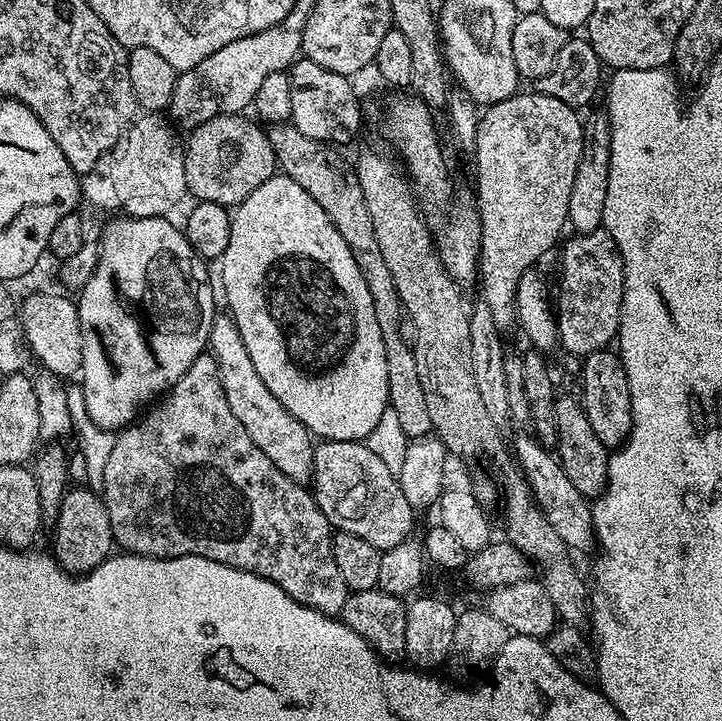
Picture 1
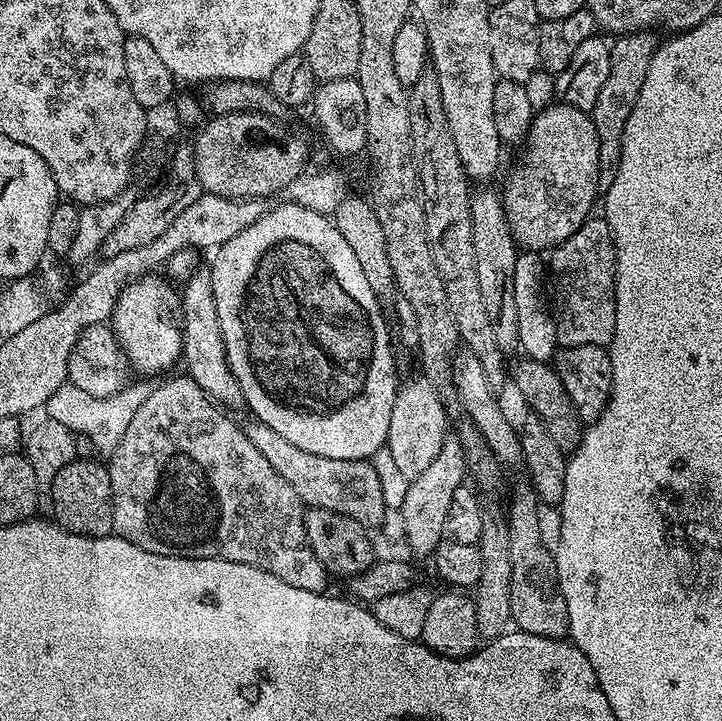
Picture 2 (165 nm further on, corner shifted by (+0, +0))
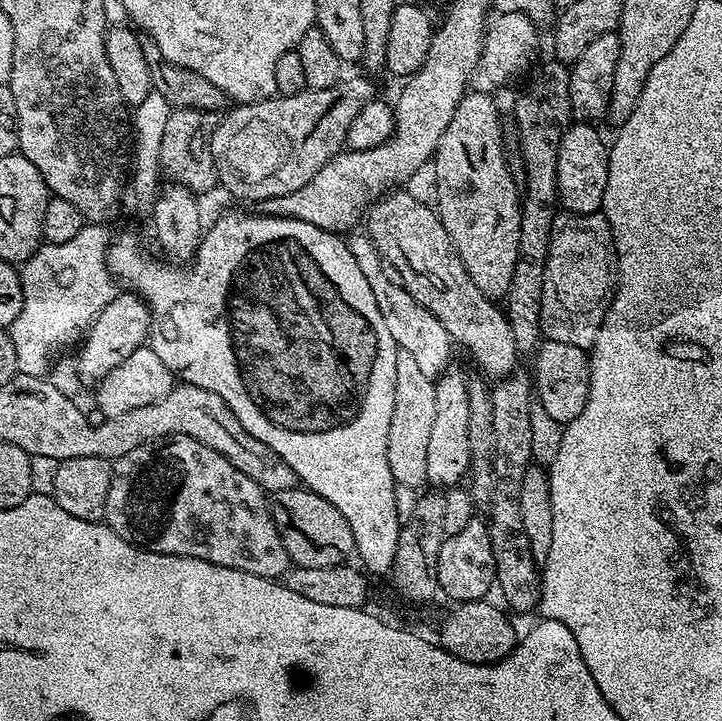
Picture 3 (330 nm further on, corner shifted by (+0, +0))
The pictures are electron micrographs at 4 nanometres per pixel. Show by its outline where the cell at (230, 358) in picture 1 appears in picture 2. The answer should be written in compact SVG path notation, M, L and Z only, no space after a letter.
M208 266L197 268L189 280L183 281L180 292L180 311L182 313L182 327L184 330L184 350L182 355L183 367L186 375L217 405L241 407L244 404L244 395L234 378L228 365L226 350L222 342L222 330L218 326L218 310L214 306L214 286L212 285L212 269Z

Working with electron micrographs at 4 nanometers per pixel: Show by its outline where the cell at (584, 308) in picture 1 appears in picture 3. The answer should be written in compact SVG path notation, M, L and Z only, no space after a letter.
M561 211L552 223L542 282L540 330L544 340L591 349L594 338L616 296L618 269L610 222L603 211L574 214Z

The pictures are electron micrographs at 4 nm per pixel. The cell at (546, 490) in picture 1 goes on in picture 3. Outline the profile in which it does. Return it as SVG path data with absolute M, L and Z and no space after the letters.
M367 234L350 238L348 236L346 243L350 254L354 254L354 262L358 262L358 270L362 270L362 274L366 274L366 282L370 282L370 294L374 294L374 302L378 302L378 310L382 310L382 322L386 322L390 338L394 338L397 349L413 356L426 378L435 381L443 376L449 371L448 359L452 356L452 348L454 349L452 335L446 330L446 326L442 326L442 322L438 322L438 318L434 318L434 314L430 314L426 306L418 303L403 284L395 279L388 280L389 273L382 267L380 251Z

